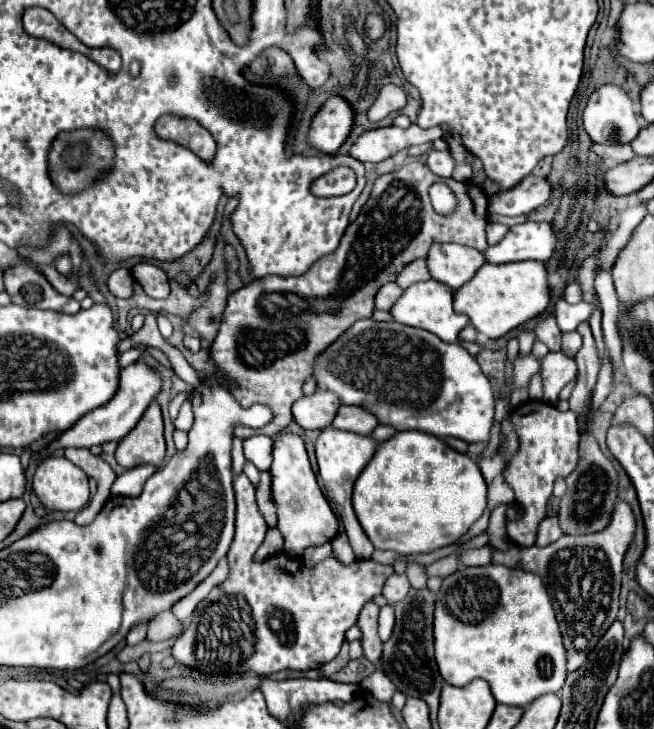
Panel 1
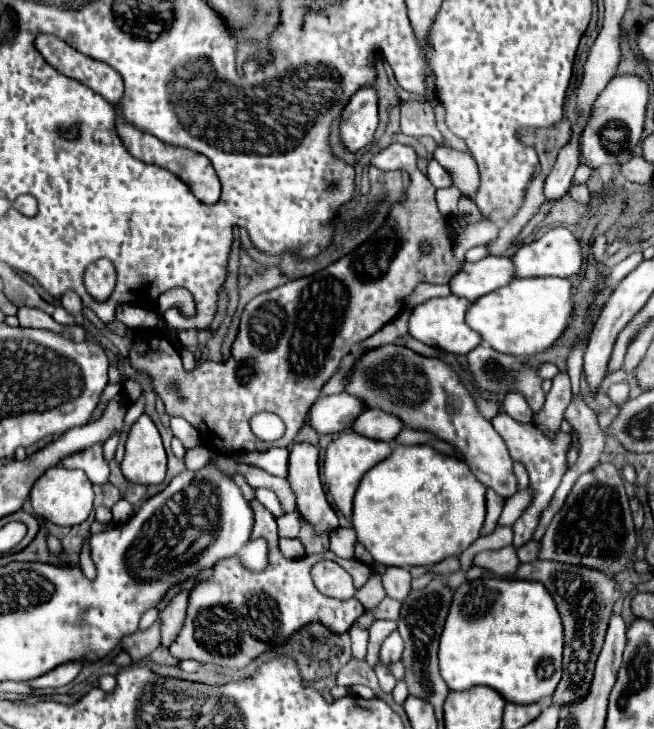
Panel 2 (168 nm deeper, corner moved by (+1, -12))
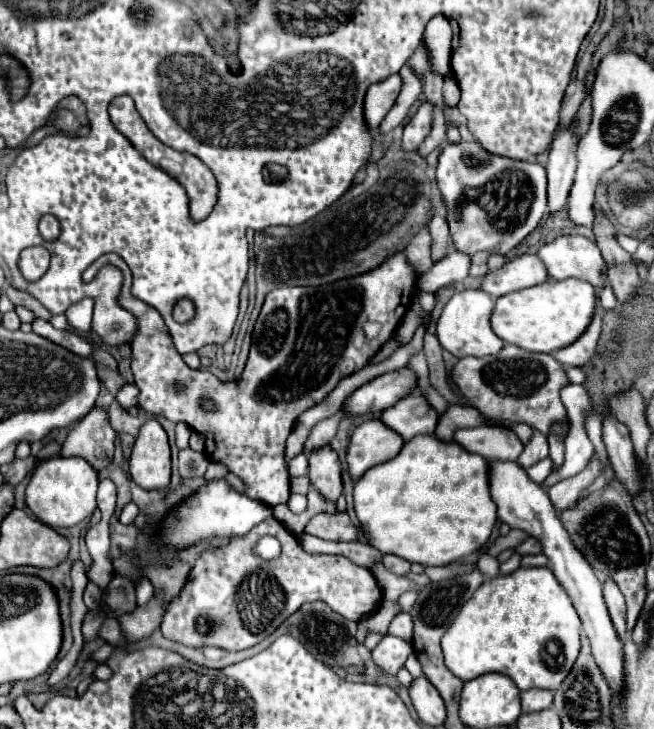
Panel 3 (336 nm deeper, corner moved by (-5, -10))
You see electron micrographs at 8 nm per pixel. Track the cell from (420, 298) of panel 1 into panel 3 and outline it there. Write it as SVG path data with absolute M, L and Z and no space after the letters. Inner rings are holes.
M464 290L456 292L450 302L444 306L440 318L436 320L436 336L440 340L440 346L454 354L456 358L464 356L488 356L496 354L504 342L492 332L490 328L490 314L494 310L494 298L490 294L484 294L482 290Z

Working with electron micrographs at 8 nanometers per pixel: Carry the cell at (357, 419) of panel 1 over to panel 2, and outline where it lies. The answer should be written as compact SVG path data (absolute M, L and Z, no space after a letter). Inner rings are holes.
M366 408L366 412L356 418L352 430L374 440L392 442L404 430L404 422L398 416L392 416L390 412L384 412L380 408Z

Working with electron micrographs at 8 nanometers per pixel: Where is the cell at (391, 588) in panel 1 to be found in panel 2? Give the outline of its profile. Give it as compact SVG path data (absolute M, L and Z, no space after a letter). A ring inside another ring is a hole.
M388 566L382 576L382 584L384 584L386 594L396 600L404 600L408 596L410 580L412 580L412 576L408 574L406 568L394 568L394 566Z

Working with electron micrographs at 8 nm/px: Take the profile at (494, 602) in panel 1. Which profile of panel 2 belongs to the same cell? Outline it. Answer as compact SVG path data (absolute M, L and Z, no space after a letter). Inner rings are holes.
M478 578L464 582L454 594L450 614L440 636L440 674L450 690L490 686L498 690L506 702L534 704L554 694L562 676L562 648L564 628L560 624L560 612L556 612L556 602L552 602L544 584L516 578Z

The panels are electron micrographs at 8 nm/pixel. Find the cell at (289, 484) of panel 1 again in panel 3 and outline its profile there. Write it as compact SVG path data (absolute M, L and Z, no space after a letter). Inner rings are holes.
M322 446L308 452L308 478L310 484L328 502L338 502L342 494L342 472L338 454L332 446Z

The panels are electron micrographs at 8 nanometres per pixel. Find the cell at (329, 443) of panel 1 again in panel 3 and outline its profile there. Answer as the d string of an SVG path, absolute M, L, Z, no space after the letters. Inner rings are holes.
M368 420L362 422L350 436L348 448L346 448L346 468L352 480L358 480L366 470L370 470L376 464L382 464L390 458L394 458L404 440L394 434L390 428L382 426L382 422Z

